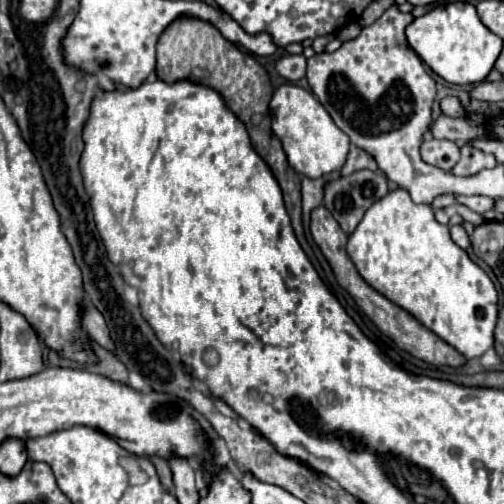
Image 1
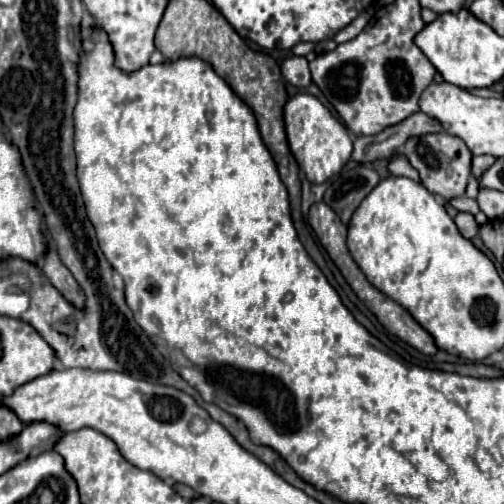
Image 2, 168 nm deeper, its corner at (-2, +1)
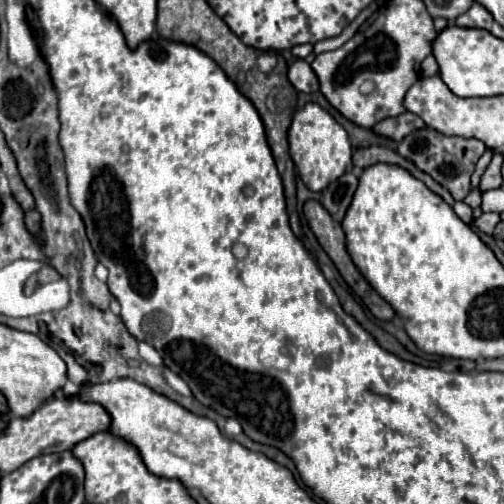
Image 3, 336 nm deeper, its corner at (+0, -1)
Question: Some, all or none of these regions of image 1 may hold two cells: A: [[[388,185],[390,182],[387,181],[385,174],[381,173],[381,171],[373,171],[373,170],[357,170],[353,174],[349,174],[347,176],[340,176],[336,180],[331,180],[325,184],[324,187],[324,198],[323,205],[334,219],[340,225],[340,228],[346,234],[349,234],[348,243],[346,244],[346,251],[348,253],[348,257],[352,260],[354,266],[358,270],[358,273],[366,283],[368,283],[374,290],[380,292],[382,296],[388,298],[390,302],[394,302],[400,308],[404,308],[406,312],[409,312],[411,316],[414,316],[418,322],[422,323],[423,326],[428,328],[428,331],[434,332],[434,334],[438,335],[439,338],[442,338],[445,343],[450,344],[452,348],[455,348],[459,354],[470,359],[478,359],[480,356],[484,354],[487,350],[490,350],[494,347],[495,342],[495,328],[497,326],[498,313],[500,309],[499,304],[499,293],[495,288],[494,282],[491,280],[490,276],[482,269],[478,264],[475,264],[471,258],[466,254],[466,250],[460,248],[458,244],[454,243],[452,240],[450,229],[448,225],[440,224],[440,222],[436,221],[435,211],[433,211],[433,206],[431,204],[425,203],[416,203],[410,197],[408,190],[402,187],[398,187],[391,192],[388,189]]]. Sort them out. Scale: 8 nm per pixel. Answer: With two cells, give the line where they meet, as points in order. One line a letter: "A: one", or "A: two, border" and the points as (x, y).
A: two, border (388, 190), (362, 215), (349, 235)

